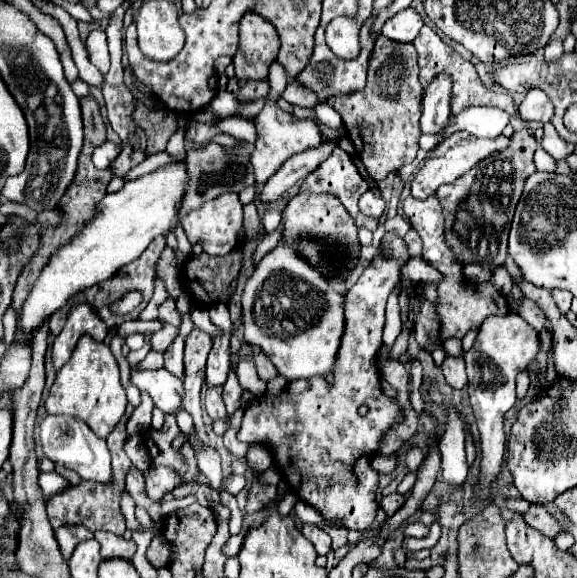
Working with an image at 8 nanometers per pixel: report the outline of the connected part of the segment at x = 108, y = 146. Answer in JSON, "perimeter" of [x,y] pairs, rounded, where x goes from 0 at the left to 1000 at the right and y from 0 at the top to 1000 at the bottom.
{"perimeter":[[[182,246],[175,249],[165,263],[161,263],[161,284],[168,291],[189,291],[192,280],[210,266],[213,253],[210,249],[196,249],[196,246]]]}

